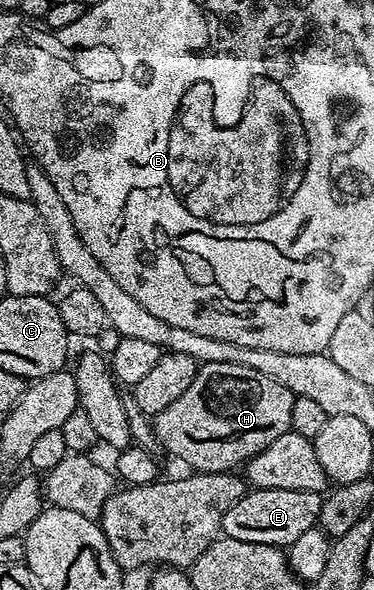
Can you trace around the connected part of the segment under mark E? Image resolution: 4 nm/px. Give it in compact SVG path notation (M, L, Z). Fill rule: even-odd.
M307 487L252 489L245 492L244 497L230 507L230 511L226 511L222 533L225 537L243 541L287 547L294 543L294 539L298 539L298 535L310 531L319 522L321 512L319 495L311 493Z

